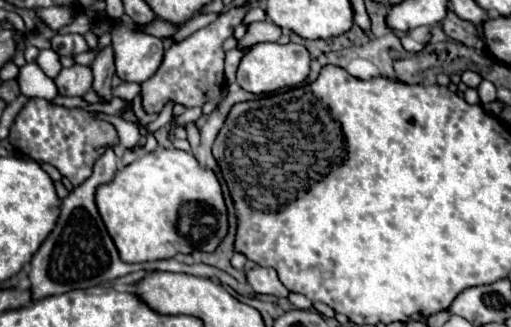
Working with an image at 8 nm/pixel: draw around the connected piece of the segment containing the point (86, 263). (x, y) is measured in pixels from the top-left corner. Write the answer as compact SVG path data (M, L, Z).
M106 150L106 154L96 160L92 176L84 184L74 188L68 194L68 198L62 200L62 212L60 212L60 218L58 218L54 230L50 232L50 236L44 240L44 244L38 248L38 252L34 254L34 258L30 262L28 280L30 280L32 300L40 300L40 298L54 296L54 294L64 294L64 292L78 290L78 288L106 284L120 276L126 276L130 272L144 268L142 264L122 262L122 258L96 210L96 204L94 204L96 188L102 184L108 184L114 178L114 174L118 170L116 164L118 164L118 160L116 160L114 152Z

